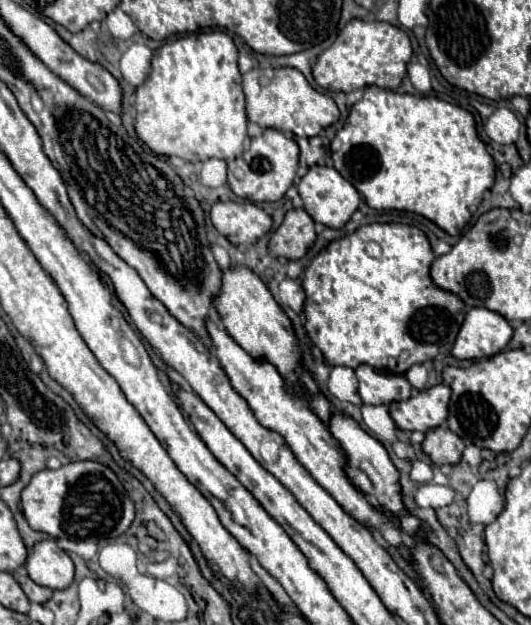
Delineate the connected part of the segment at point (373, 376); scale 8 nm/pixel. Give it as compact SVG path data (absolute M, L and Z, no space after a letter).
M368 364L356 368L358 394L364 404L390 404L396 400L408 400L412 386L402 374L384 374Z

